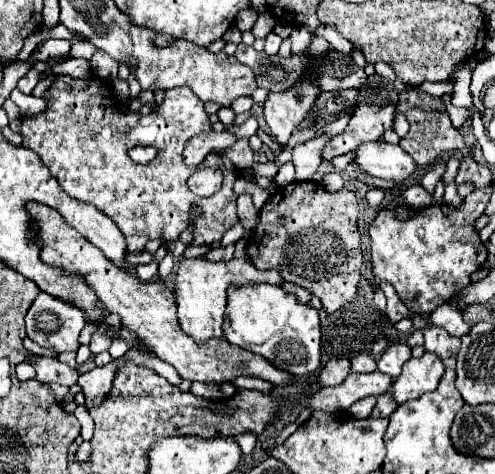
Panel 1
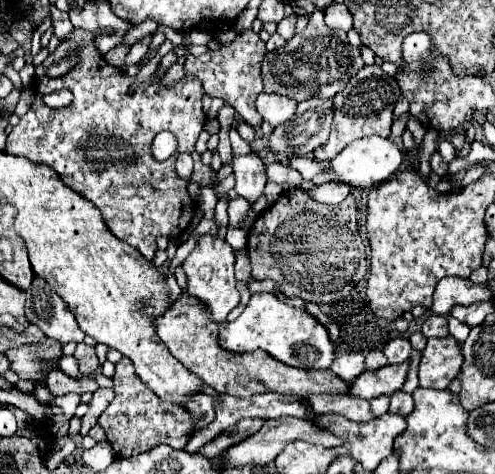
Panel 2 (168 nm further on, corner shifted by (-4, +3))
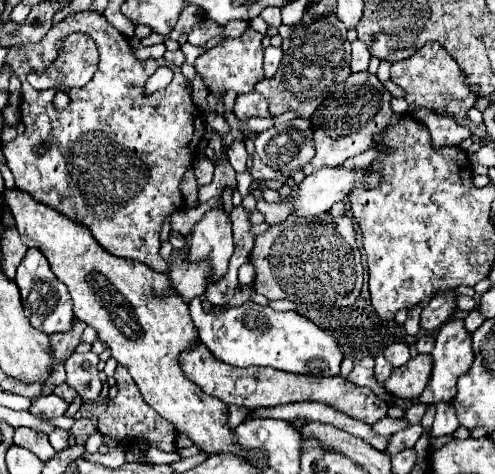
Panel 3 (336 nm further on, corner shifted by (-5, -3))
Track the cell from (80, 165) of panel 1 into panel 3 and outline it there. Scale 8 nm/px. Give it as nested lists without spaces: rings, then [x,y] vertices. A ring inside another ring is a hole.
[[[92,10],[70,14],[38,43],[10,48],[6,64],[10,64],[14,68],[14,74],[20,78],[24,98],[20,104],[20,112],[26,130],[18,138],[2,146],[4,156],[8,152],[6,160],[8,168],[16,178],[16,186],[20,190],[30,192],[40,202],[66,214],[68,218],[86,224],[92,236],[98,240],[98,244],[104,250],[112,252],[114,256],[140,260],[156,272],[166,272],[168,264],[164,262],[159,252],[160,230],[164,220],[170,218],[182,206],[180,182],[186,170],[192,168],[194,146],[198,146],[206,132],[202,112],[192,102],[192,84],[190,80],[184,78],[180,66],[168,62],[168,66],[174,70],[174,80],[168,84],[168,88],[144,96],[142,90],[146,80],[156,72],[158,66],[164,66],[166,60],[164,58],[158,60],[150,58],[144,62],[136,60],[128,46],[128,40],[114,26],[110,26],[110,22],[104,18],[102,12]],[[70,32],[84,32],[96,42],[100,52],[100,64],[96,74],[86,86],[68,90],[70,106],[66,110],[56,110],[52,106],[56,90],[34,90],[26,80],[26,67],[30,70],[41,70],[50,66],[58,56],[60,41]],[[40,146],[46,146],[42,154],[36,152]]]

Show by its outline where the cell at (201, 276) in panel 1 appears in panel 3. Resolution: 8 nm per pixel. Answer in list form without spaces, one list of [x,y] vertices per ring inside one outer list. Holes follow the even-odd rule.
[[[222,208],[210,210],[190,232],[190,262],[208,262],[210,284],[218,282],[228,272],[228,262],[234,252],[232,224]]]

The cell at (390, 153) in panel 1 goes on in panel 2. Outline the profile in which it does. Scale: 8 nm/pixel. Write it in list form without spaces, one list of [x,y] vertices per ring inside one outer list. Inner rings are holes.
[[[371,136],[371,138],[361,138],[351,142],[337,158],[333,158],[323,172],[329,174],[329,182],[335,184],[345,184],[351,188],[371,188],[375,184],[385,182],[389,176],[393,176],[403,162],[403,150],[391,142],[389,138],[381,136]]]

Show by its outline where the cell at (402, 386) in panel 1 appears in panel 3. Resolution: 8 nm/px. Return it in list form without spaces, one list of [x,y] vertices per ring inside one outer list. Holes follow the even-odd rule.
[[[452,320],[440,328],[440,332],[436,334],[434,350],[432,350],[432,360],[434,360],[434,364],[432,364],[432,374],[430,374],[428,386],[424,388],[424,392],[416,400],[422,404],[450,402],[454,398],[454,392],[456,392],[456,380],[464,372],[468,372],[468,368],[474,360],[474,354],[470,348],[470,334],[462,328],[462,320]]]

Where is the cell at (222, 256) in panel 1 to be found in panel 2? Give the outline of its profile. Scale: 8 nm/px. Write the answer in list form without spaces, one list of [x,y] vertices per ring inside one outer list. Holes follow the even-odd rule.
[[[229,228],[227,230],[227,242],[233,246],[233,250],[241,250],[247,244],[247,232],[239,228]]]

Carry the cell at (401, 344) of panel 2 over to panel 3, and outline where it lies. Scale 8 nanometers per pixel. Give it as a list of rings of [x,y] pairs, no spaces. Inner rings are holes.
[[[394,342],[394,344],[384,348],[384,356],[394,368],[398,368],[410,360],[410,348],[406,342]]]

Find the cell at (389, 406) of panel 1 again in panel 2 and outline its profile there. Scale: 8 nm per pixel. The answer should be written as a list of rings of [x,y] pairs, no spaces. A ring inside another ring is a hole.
[[[399,390],[399,392],[395,392],[391,396],[391,408],[389,408],[389,412],[399,414],[399,416],[409,416],[413,412],[413,406],[415,406],[413,404],[413,396]]]

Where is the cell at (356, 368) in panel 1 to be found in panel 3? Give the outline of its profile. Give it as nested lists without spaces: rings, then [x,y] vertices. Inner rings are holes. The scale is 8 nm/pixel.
[[[380,354],[380,356],[376,356],[376,366],[374,366],[376,380],[378,380],[378,382],[386,380],[386,378],[390,376],[390,372],[392,372],[392,364],[390,364],[382,354]]]

